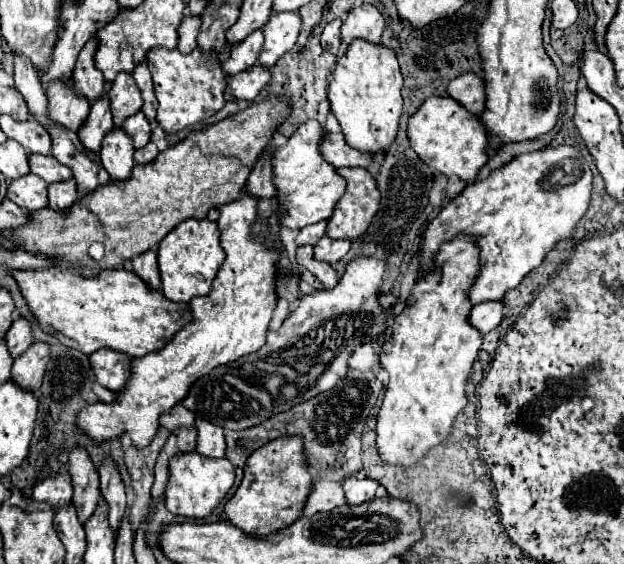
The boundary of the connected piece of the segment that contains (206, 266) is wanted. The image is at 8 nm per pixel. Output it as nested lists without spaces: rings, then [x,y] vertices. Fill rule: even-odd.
[[[187,219],[179,223],[171,233],[165,235],[165,239],[159,243],[159,251],[145,251],[137,255],[133,263],[133,271],[151,287],[159,289],[165,293],[167,299],[171,301],[181,301],[189,303],[197,295],[207,295],[211,289],[211,283],[225,259],[225,251],[221,251],[219,243],[219,227],[217,223],[209,219]],[[159,261],[159,267],[157,267]],[[161,275],[161,281],[159,281]]]

